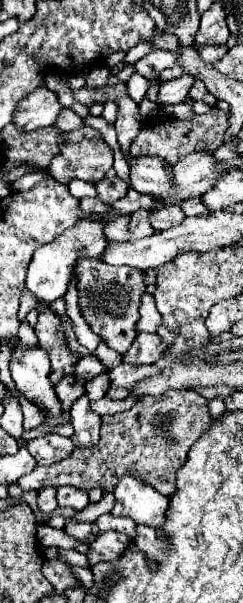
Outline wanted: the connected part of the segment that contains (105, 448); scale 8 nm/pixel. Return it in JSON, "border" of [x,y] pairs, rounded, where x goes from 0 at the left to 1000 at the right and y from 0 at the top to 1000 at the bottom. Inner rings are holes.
{"border":[[[687,648],[646,658],[580,658],[531,682],[432,688],[416,705],[416,728],[383,741],[317,745],[280,758],[218,771],[160,771],[169,784],[95,788],[70,804],[95,814],[169,808],[305,806],[321,811],[424,808],[457,814],[514,784],[580,791],[671,821],[704,824],[720,814],[720,784],[761,768],[786,738],[868,708],[868,688],[852,662],[811,648]]]}

